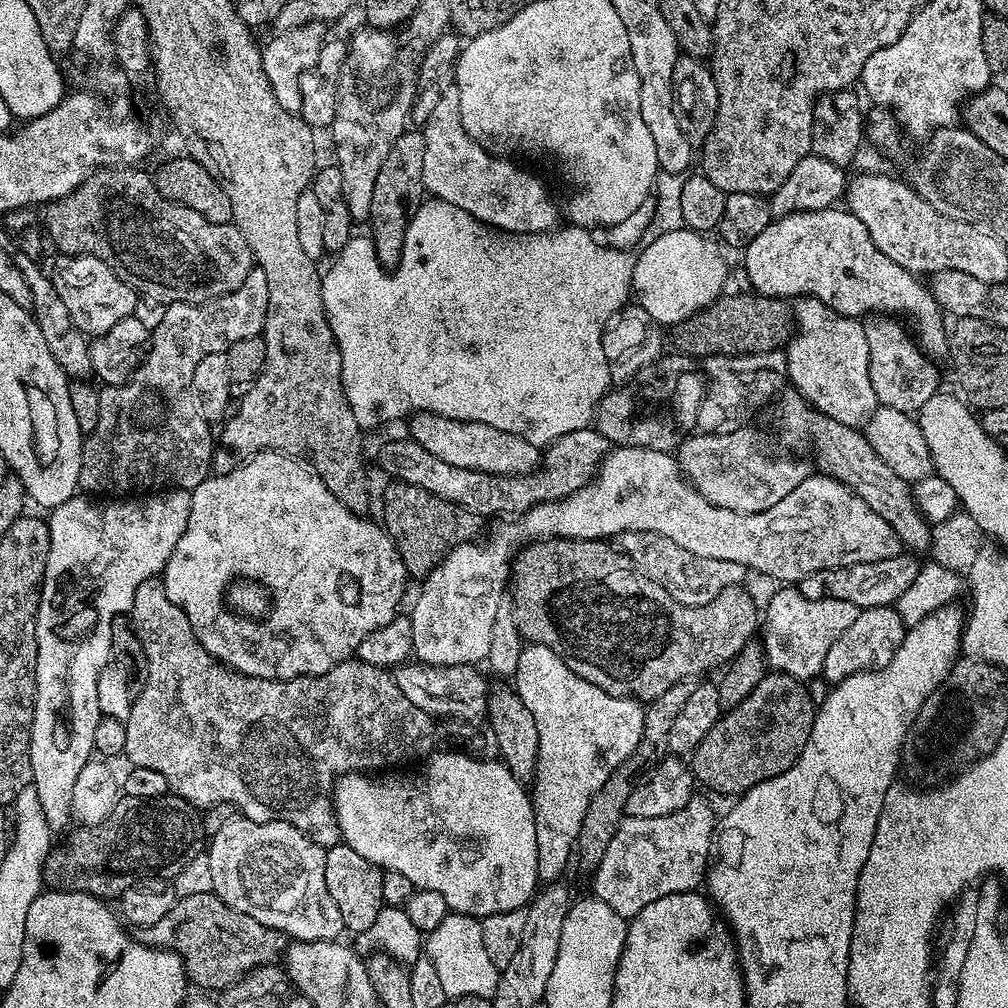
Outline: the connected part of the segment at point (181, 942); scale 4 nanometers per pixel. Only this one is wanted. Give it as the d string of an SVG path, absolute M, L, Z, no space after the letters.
M213 891L180 896L174 909L174 920L175 916L176 944L174 944L174 951L180 956L180 961L184 963L184 970L188 973L189 981L195 987L197 984L200 990L228 988L231 984L238 983L247 972L252 972L255 968L262 967L263 964L272 964L275 960L277 963L288 951L290 938L282 930L262 926L262 922L250 918L250 914L242 914L238 910L226 906L226 902L222 902L222 898L218 898Z

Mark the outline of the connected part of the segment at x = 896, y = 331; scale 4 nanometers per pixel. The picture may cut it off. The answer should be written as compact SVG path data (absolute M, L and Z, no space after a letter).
M872 314L863 321L863 325L870 386L874 386L877 405L909 414L919 413L922 403L920 388L926 387L936 376L935 370L928 365L931 363L914 343L913 337L904 333L905 325L899 319L888 314Z

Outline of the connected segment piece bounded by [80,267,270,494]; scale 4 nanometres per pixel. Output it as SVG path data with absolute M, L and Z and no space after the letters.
M253 267L246 282L225 296L202 304L178 302L165 307L162 322L151 329L142 366L123 384L109 387L103 393L98 426L84 440L80 488L85 493L128 494L131 488L155 489L152 488L155 484L191 490L209 475L208 463L212 460L209 417L200 411L199 403L180 404L180 399L194 384L194 373L202 358L227 352L234 342L263 333L269 298L266 274Z

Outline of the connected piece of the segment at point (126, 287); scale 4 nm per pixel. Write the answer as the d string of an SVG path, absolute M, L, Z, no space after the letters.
M57 255L56 269L50 275L54 282L54 290L66 302L66 310L70 310L70 318L86 334L99 334L110 330L124 316L133 311L134 288L121 276L114 274L102 260L93 256Z

